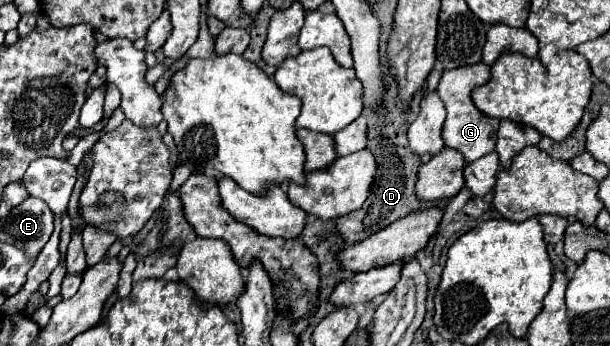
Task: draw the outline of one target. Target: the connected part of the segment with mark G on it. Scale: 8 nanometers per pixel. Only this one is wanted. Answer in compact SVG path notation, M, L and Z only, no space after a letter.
M475 63L475 65L445 71L437 85L437 95L441 97L441 101L445 103L445 109L447 109L447 117L445 117L445 125L443 125L443 141L447 147L463 153L463 157L469 163L495 149L499 121L491 119L491 117L483 115L479 109L475 109L471 95L469 95L477 85L483 85L487 79L489 79L489 65Z

